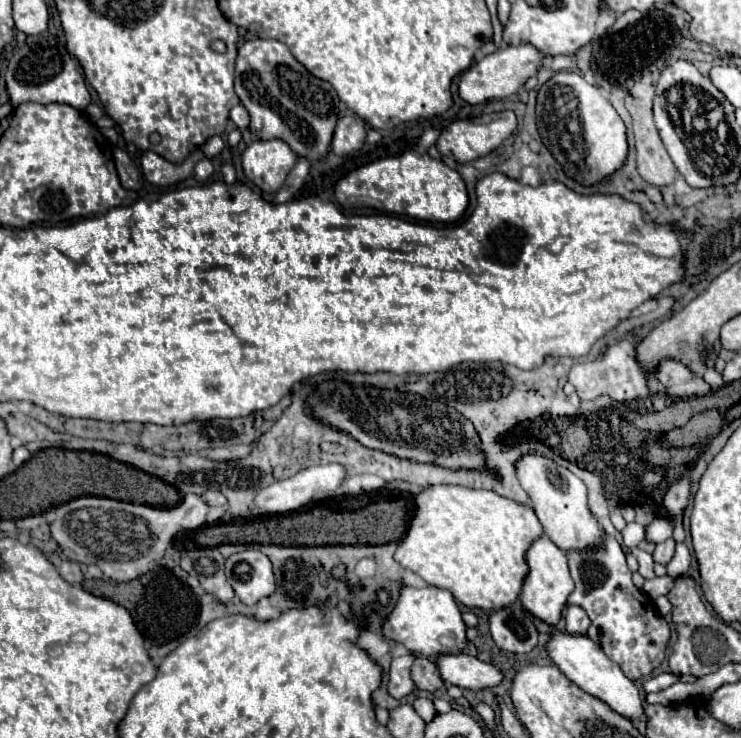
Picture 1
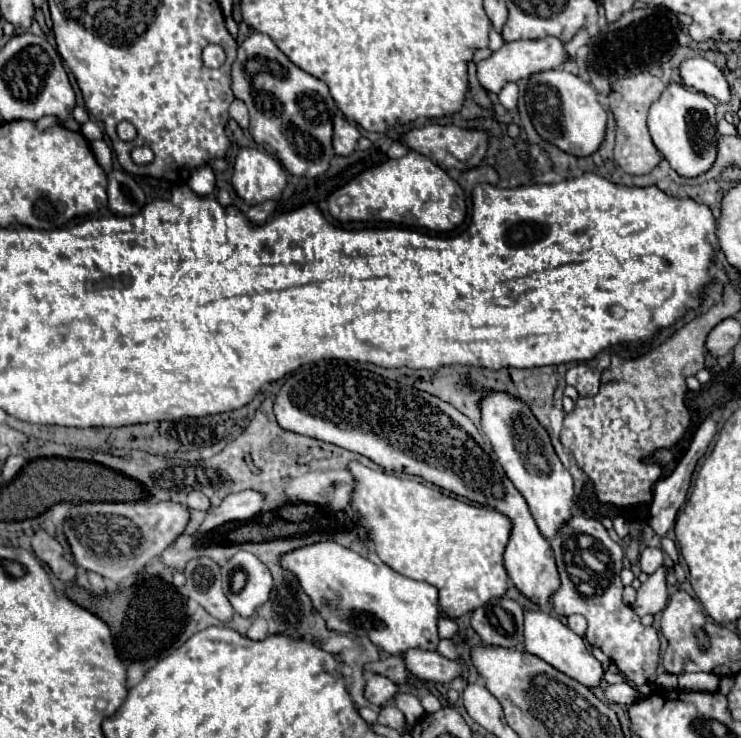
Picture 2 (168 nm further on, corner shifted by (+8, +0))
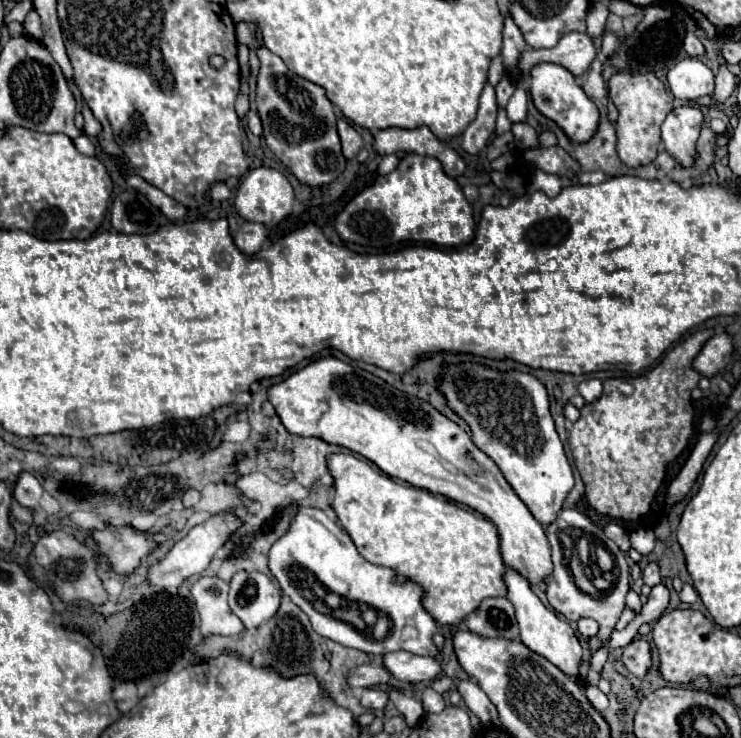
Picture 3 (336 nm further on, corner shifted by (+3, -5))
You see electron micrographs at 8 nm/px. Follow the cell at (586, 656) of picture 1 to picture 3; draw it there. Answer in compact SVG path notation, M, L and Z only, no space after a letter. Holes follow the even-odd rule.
M506 569L504 571L504 583L508 587L508 599L516 609L516 619L520 625L520 641L530 647L534 653L546 657L552 665L556 665L558 669L562 669L566 675L578 675L580 671L580 659L582 659L582 647L578 637L574 635L572 627L568 625L566 619L558 617L556 613L552 613L540 599L538 595L532 591L528 579L524 579L518 571L514 569Z

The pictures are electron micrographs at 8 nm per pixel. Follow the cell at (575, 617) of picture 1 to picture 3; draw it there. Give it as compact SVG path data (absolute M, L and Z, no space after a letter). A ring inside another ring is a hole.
M580 619L578 621L578 631L582 637L594 637L598 633L598 623L594 619Z

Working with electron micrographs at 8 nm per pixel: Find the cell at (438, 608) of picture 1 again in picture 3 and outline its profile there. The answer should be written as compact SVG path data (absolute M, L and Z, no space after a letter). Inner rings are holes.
M298 505L294 517L290 519L288 531L270 549L268 567L270 567L270 573L276 577L276 581L280 583L282 593L288 595L292 603L296 603L308 615L312 629L318 635L332 639L340 645L346 645L364 653L376 653L376 655L384 655L390 651L400 651L400 649L414 655L428 655L428 657L434 657L438 653L438 649L432 643L432 635L436 633L436 621L422 607L420 585L404 577L398 577L388 567L368 563L358 553L352 539L322 509ZM320 587L340 595L342 599L366 603L374 607L376 611L384 611L386 617L390 619L388 635L376 641L366 637L354 625L340 621L332 615L320 613L318 609Z

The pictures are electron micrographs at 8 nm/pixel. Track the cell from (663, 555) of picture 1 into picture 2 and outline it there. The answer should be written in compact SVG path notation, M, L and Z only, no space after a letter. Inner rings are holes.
M645 548L639 558L641 570L647 574L653 574L663 564L663 550L661 548Z

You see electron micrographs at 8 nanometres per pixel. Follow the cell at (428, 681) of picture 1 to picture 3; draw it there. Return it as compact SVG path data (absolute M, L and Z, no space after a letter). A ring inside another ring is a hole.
M360 665L360 667L354 667L352 671L348 671L348 675L346 675L350 689L384 685L384 683L388 683L388 679L390 679L390 673L382 665Z

